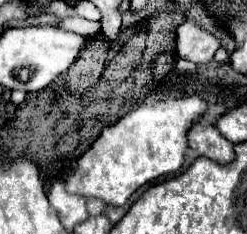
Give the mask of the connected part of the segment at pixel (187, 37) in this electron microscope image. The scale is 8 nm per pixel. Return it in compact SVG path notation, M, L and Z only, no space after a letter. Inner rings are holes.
M186 21L178 27L176 49L180 57L194 63L208 63L212 61L218 47L220 47L220 39L210 31L206 31L200 23Z

